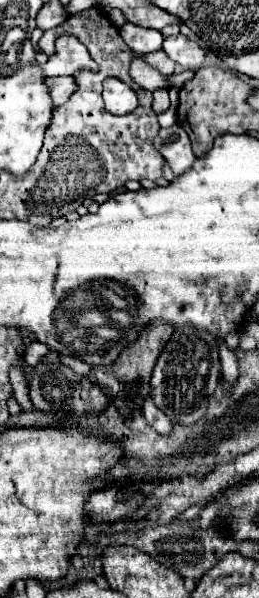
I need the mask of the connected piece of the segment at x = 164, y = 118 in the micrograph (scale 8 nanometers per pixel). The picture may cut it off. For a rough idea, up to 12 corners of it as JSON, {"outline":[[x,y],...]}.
{"outline":[[169,107],[158,115],[160,127],[177,123],[176,108]]}

